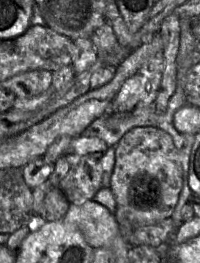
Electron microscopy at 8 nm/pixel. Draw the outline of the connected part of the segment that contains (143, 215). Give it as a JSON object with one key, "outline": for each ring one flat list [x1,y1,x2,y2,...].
{"outline":[[157,126,137,127,128,131,115,146,115,164,109,187,116,201,113,214,126,243,133,229,169,218,182,190,182,167,172,137]]}

